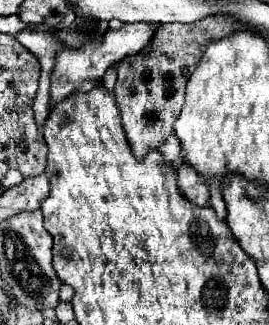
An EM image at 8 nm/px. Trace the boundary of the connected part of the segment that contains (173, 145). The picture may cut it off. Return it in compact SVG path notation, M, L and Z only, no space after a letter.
M174 133L160 145L158 151L164 155L164 159L166 159L168 163L174 163L174 165L180 165L180 163L182 163L182 157L180 157L182 147L180 147L180 141L178 141L178 137L176 137Z

